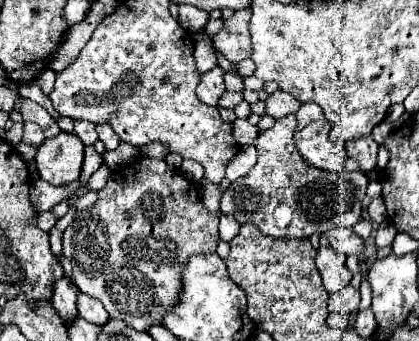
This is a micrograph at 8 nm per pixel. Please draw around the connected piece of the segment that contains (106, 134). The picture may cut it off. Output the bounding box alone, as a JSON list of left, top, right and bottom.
[96,123,120,149]

